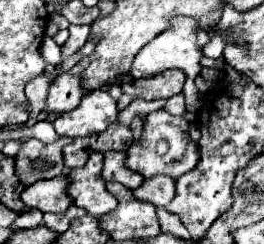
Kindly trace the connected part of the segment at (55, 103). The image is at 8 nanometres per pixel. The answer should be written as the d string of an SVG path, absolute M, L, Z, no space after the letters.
M94 55L84 57L84 59L82 59L80 63L76 63L70 71L60 73L60 75L56 77L56 81L50 83L42 111L60 115L60 113L72 111L72 109L80 103L80 99L82 99L84 93L86 93L86 91L80 87L80 73L86 69L86 65L88 65L92 59L94 59Z

